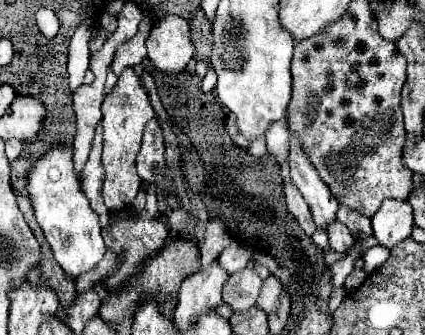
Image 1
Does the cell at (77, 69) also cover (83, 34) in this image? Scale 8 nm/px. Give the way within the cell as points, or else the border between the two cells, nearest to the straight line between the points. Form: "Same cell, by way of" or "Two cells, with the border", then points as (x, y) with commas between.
Same cell, by way of (79, 52)

